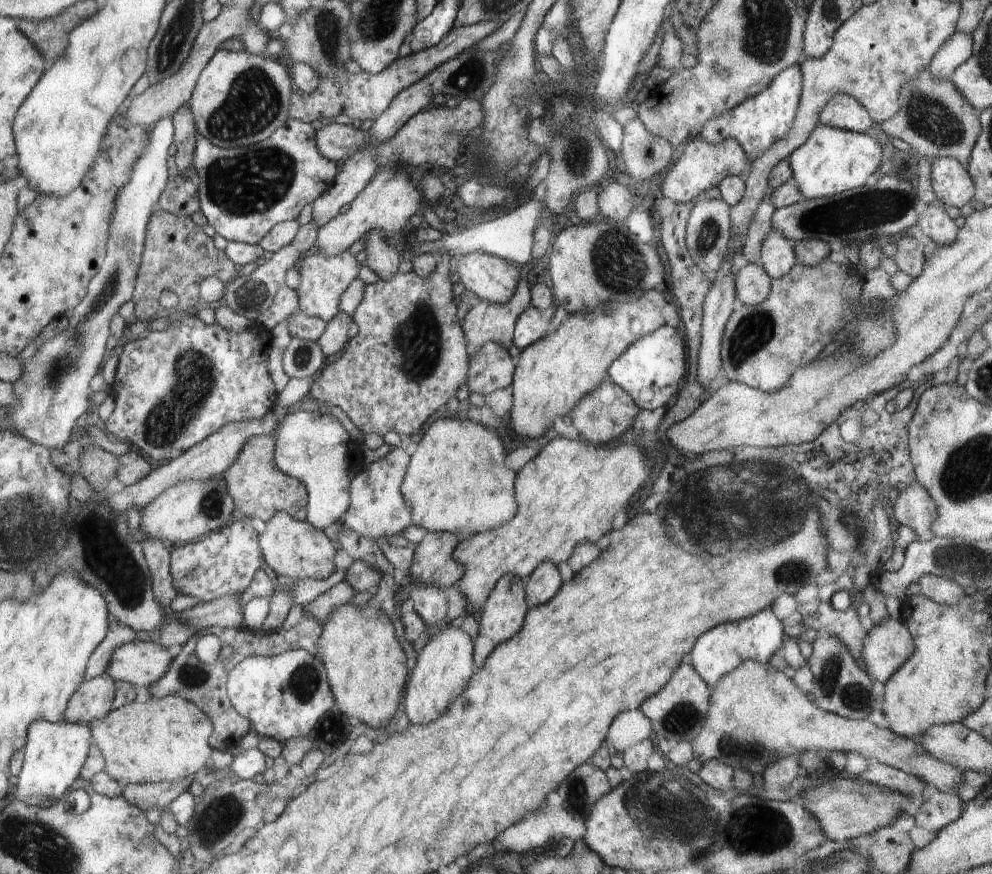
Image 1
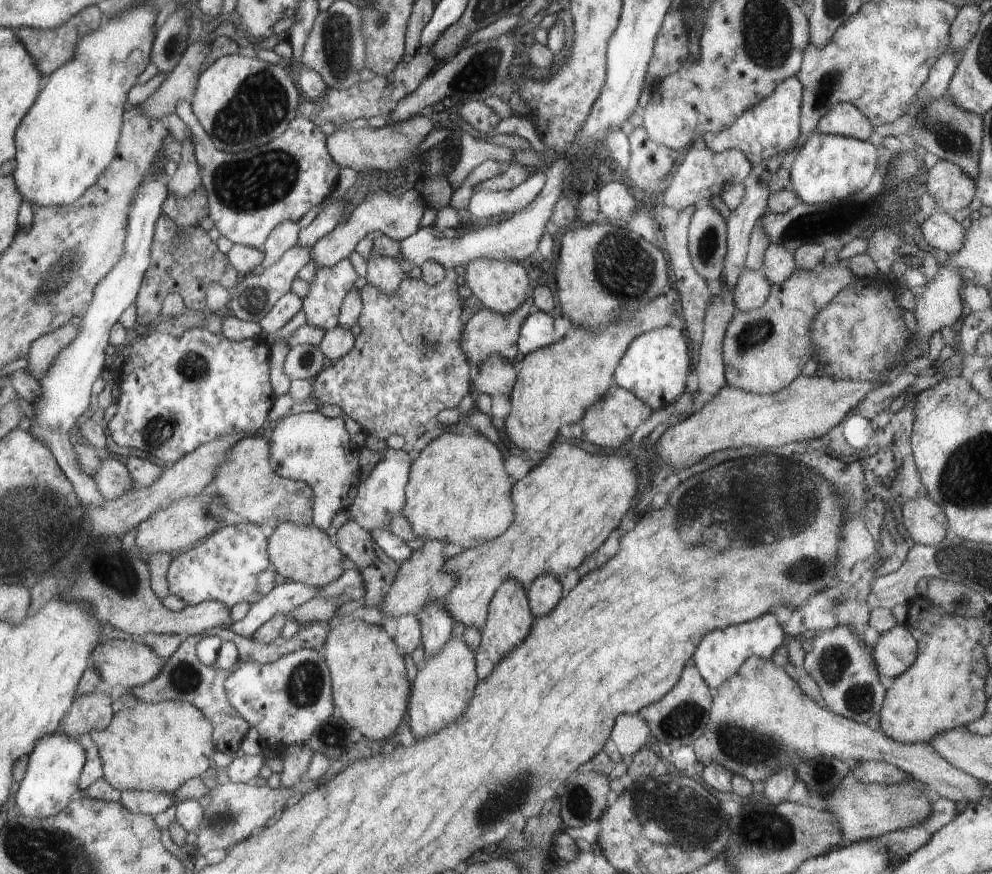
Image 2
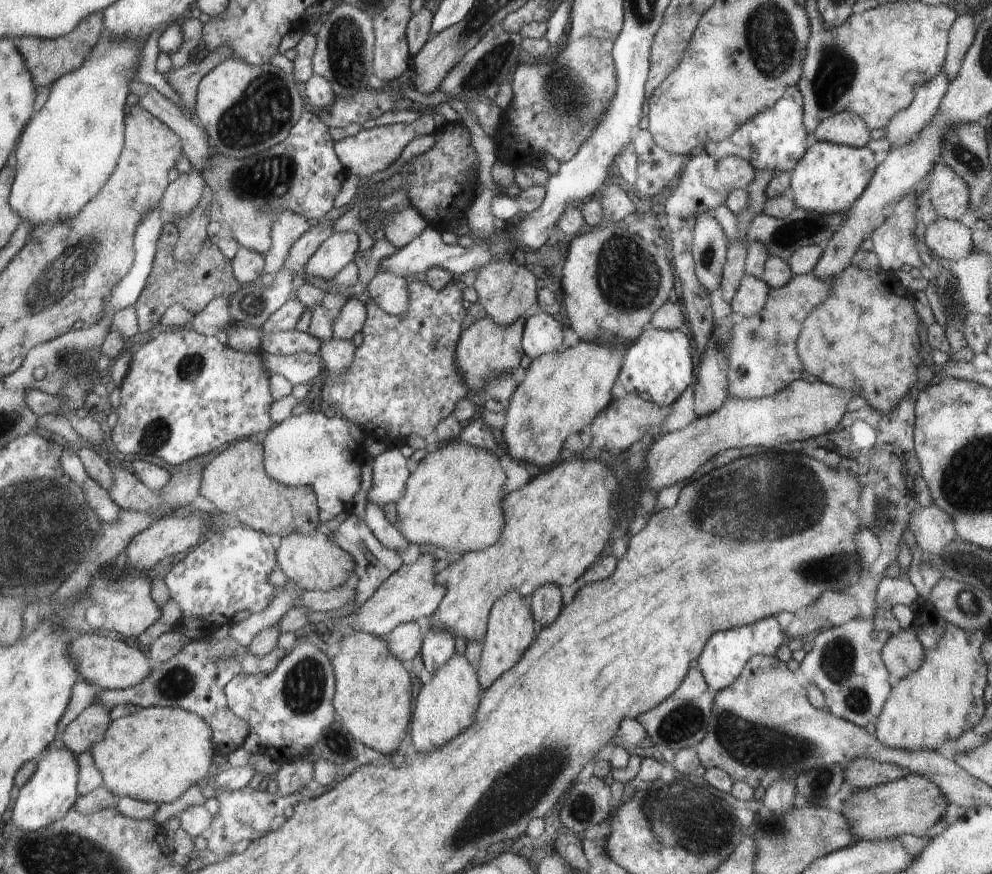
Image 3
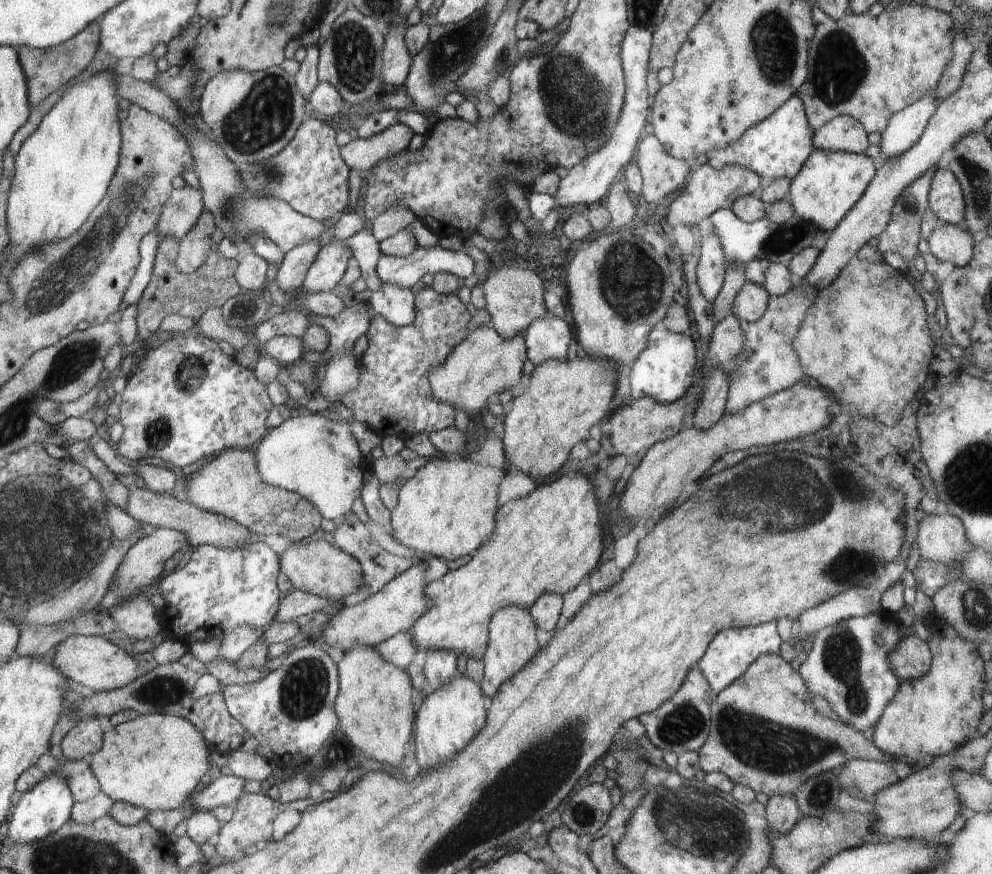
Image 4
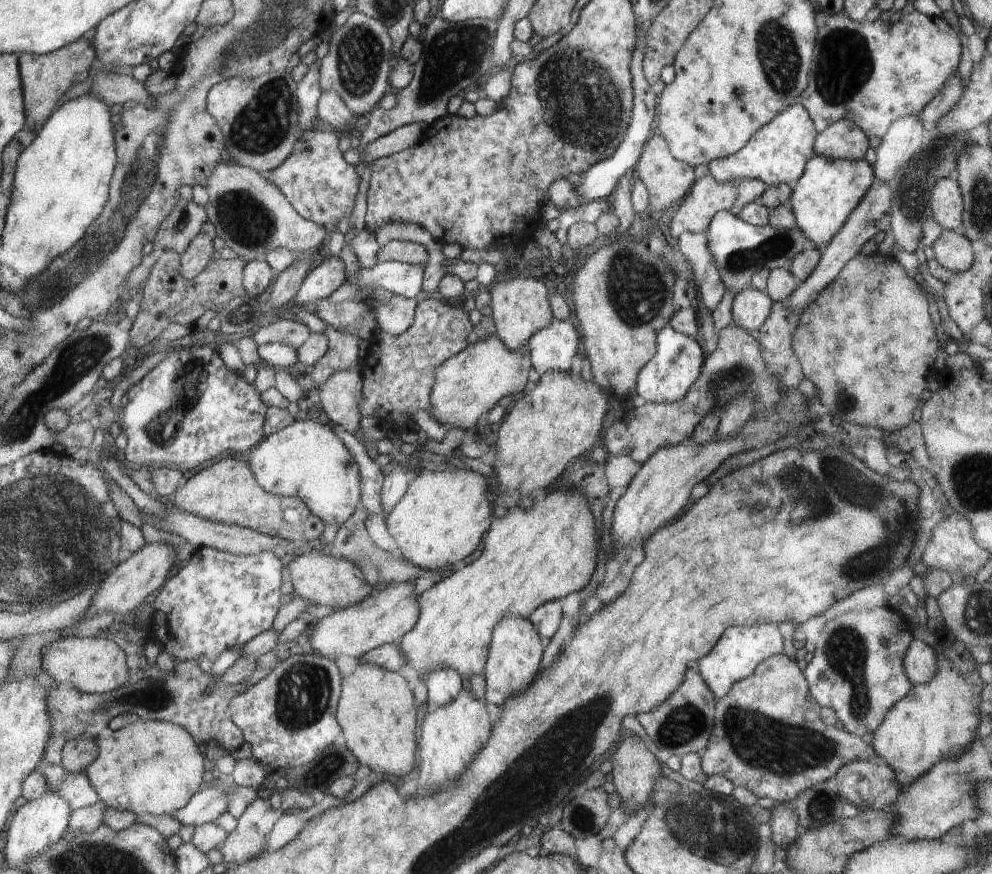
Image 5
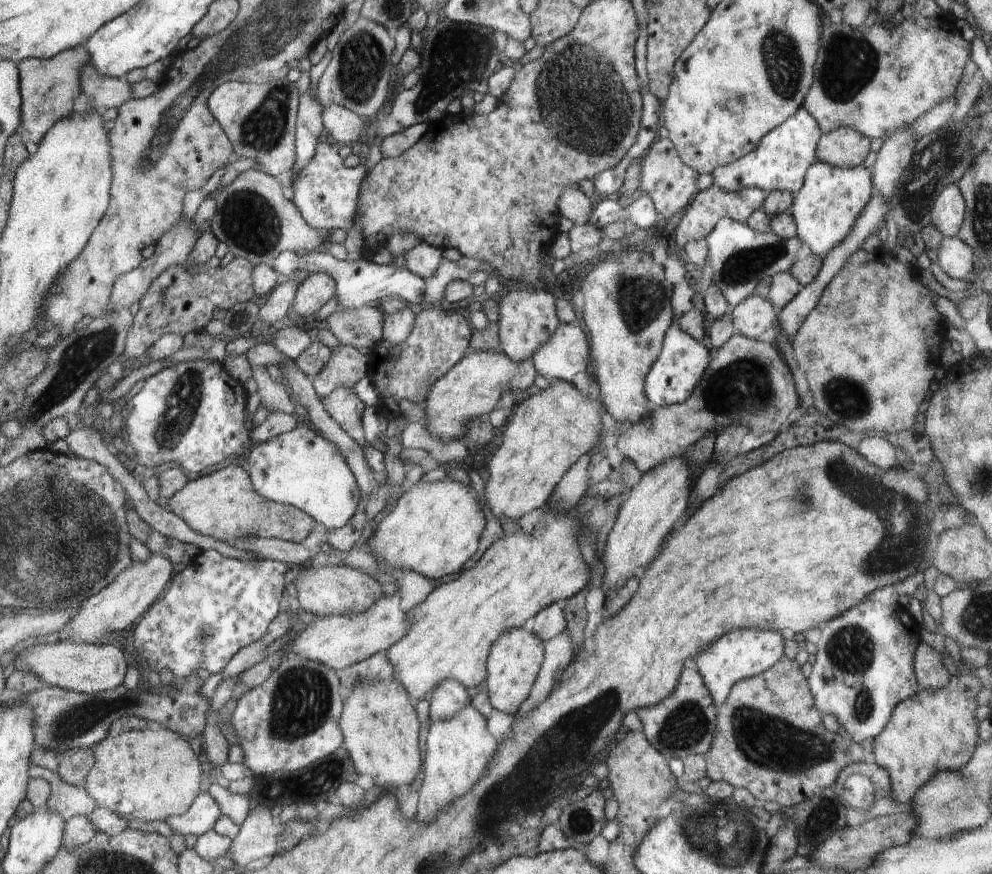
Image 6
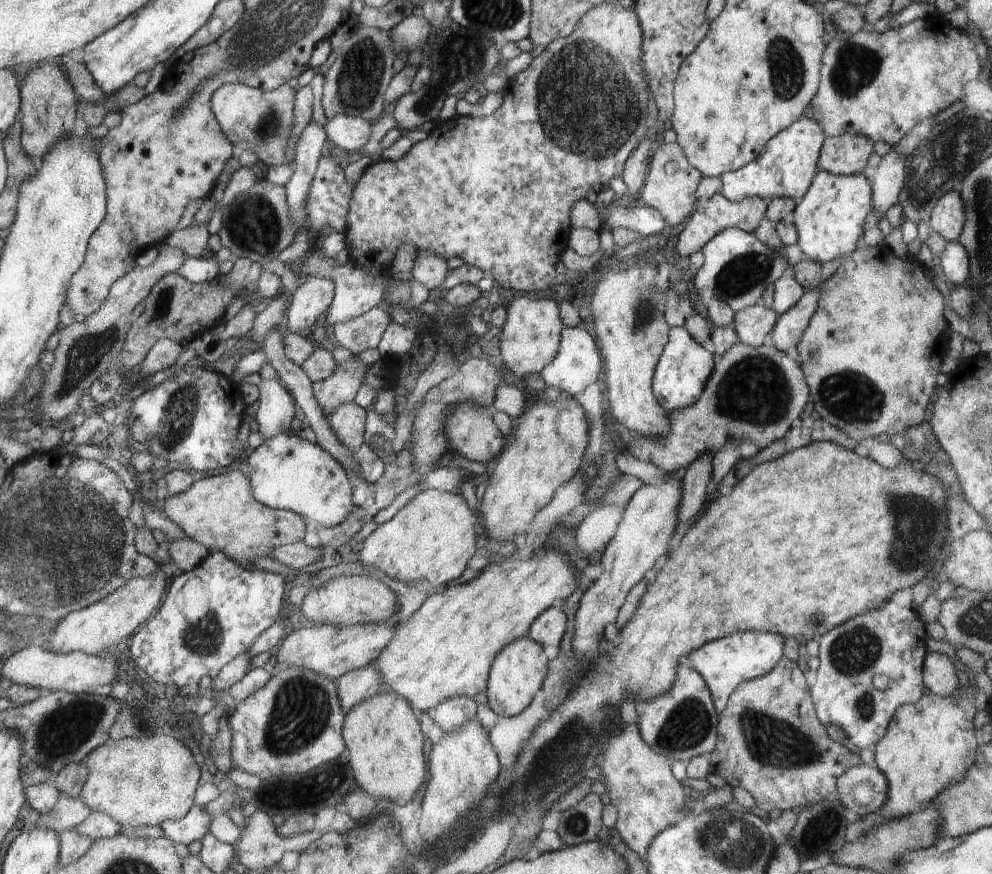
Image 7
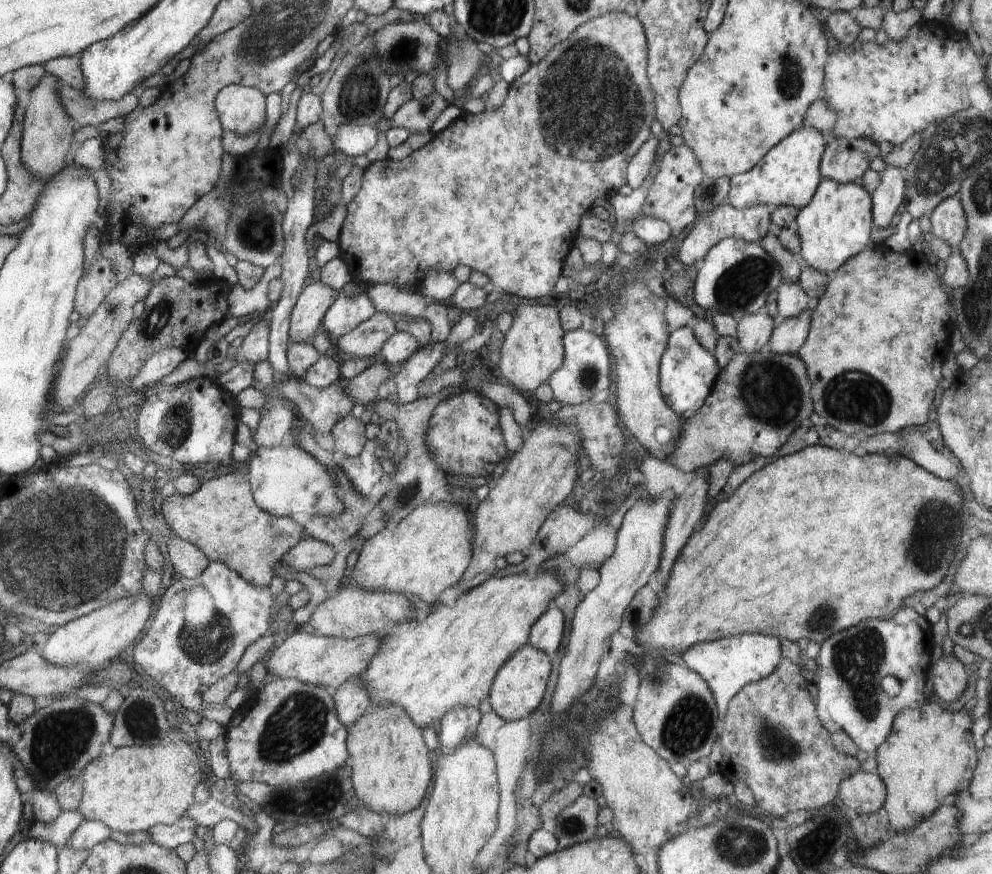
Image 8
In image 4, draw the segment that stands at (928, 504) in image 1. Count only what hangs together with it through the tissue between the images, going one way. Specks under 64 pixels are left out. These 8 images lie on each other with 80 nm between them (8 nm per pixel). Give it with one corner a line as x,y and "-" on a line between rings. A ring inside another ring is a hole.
949,513
930,514
918,522
918,528
916,540
923,560
948,566
956,556
973,548
964,536
962,522

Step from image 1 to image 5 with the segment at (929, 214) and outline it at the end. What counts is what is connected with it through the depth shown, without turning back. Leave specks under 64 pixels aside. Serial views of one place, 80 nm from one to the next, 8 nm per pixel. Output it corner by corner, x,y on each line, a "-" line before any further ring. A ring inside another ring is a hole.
943,229
932,248
936,262
955,274
967,271
974,264
972,245
963,234

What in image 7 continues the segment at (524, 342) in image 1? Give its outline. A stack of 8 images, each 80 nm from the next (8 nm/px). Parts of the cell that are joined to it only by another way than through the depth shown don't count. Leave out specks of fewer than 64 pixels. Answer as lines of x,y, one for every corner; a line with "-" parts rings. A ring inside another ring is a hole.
564,326
561,331
558,354
548,366
544,366
540,370
540,374
544,383
548,386
556,388
562,394
577,398
580,392
584,392
584,388
598,382
598,378
602,374
602,353
596,348
594,338
586,330
579,327

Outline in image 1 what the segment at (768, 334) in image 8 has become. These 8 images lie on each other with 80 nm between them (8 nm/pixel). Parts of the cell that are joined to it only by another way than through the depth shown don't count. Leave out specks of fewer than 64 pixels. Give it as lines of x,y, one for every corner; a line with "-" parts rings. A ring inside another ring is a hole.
752,262
744,264
736,274
736,297
743,304
755,306
769,299
770,276
761,265

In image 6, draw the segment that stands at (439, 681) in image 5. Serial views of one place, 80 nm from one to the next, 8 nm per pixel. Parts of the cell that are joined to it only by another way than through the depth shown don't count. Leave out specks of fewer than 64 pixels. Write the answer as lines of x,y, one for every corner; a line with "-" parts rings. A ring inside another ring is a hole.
446,678
428,698
430,702
430,721
450,720
470,702
465,686
454,678

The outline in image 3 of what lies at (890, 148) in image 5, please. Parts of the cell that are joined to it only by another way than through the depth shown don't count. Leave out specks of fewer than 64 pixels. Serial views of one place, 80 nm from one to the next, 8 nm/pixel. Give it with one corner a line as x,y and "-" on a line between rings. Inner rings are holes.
941,71
930,80
930,83
917,91
916,99
908,109
898,112
890,120
889,126
885,128
885,139
893,145
893,148
904,145
912,134
921,133
929,125
939,110
949,84
948,76

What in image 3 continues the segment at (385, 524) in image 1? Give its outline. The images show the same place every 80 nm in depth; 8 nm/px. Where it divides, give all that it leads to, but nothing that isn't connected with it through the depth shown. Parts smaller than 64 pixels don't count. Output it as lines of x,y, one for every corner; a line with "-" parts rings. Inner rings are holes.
398,446
383,451
374,458
374,481
366,494
367,500
378,504
382,510
386,504
398,504
406,492
409,480
408,460

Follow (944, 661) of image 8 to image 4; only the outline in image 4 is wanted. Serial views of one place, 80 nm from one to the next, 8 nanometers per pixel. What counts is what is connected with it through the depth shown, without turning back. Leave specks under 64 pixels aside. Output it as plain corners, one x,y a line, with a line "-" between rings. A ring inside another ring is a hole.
911,630
889,656
892,670
901,681
920,678
930,671
931,656
926,641

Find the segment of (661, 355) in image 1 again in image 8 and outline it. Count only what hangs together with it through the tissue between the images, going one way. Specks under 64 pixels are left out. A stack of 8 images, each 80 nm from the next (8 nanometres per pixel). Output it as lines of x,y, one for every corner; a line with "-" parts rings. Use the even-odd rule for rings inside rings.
686,326
670,333
668,346
660,363
661,394
673,407
673,411
682,416
698,412
698,408
705,406
706,399
709,398
710,392
713,392
714,384
720,375
717,358
704,350
693,330

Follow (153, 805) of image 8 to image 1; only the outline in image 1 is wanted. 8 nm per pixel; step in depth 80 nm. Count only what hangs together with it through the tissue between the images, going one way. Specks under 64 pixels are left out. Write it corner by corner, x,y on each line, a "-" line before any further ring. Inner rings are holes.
152,696
150,700
142,704
134,700
130,704
124,704
111,711
104,720
92,720
90,726
93,743
101,749
105,760
105,772
122,787
130,782
135,784
178,782
202,770
202,766
206,764
212,752
211,745
208,744
208,738
211,738
210,734
213,734
210,718
196,704
178,696
165,698

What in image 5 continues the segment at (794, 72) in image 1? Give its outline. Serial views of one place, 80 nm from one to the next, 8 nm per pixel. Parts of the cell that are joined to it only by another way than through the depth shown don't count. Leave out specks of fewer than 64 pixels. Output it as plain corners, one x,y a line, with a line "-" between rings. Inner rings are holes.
796,102
788,111
778,115
738,151
724,159
708,164
711,175
722,183
736,180
761,180
766,186
787,184
791,189
801,180
810,159
816,154
815,140
818,136
809,111
803,104

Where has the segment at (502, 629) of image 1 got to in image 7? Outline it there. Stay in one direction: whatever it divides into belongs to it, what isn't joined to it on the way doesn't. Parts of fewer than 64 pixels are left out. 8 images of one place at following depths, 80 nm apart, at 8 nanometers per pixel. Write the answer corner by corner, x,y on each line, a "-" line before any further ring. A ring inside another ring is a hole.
518,638
516,642
508,644
498,656
494,658
494,663
490,666
490,675
486,694
490,709
501,716
517,716
520,712
530,708
534,696
537,695
544,676
546,676
546,654
542,650
542,644
530,638

